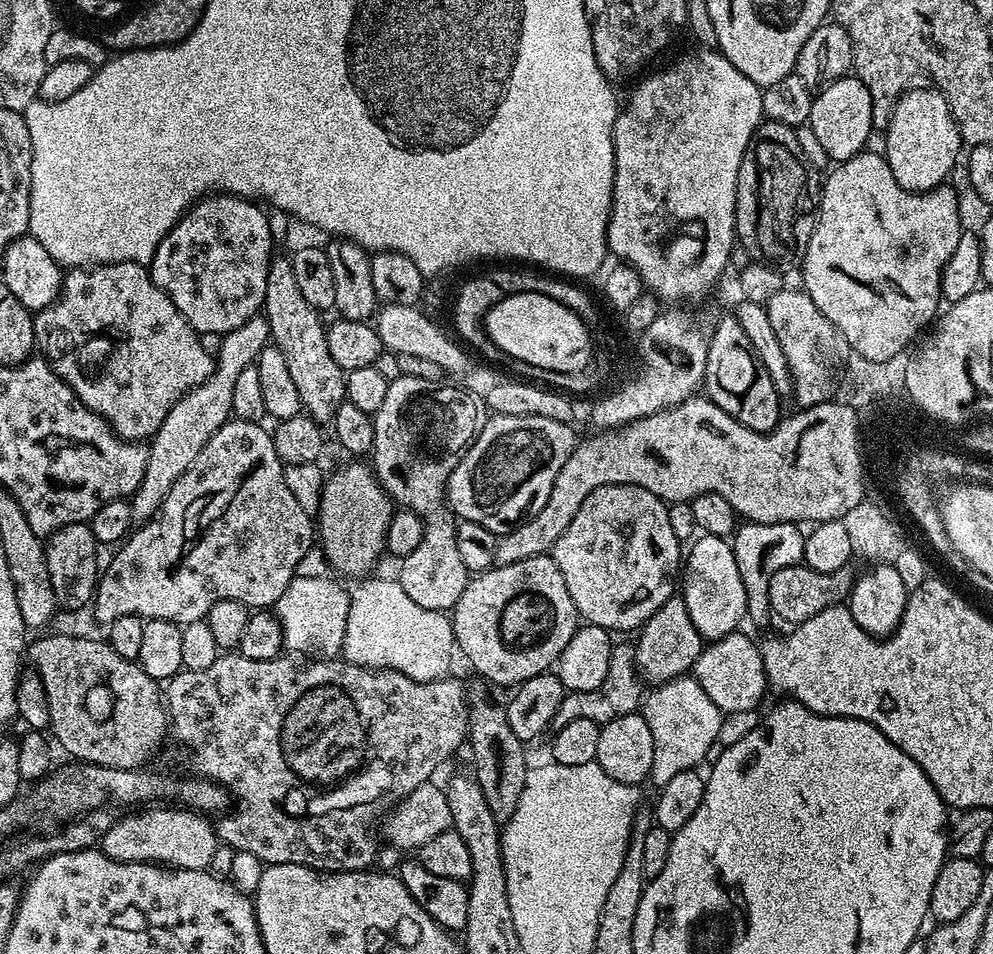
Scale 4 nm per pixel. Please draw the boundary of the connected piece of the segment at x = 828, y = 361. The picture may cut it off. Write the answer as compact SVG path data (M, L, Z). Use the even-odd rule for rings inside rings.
M788 286L781 287L776 291L765 304L767 314L770 316L770 324L774 329L774 334L778 337L778 342L782 346L782 351L786 354L786 360L792 374L793 393L797 397L801 407L829 403L838 389L840 374L846 363L846 356L852 351L846 338L842 337L837 327L820 310L818 306L809 298L808 293L803 289L794 290Z

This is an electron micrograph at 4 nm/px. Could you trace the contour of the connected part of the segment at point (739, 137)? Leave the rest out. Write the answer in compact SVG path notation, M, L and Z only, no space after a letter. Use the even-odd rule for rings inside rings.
M696 50L693 56L684 56L677 62L673 68L668 68L665 72L656 72L653 76L648 76L636 89L632 92L632 97L628 100L628 105L621 107L616 113L616 121L614 122L614 130L612 131L612 145L614 146L614 186L612 187L612 209L608 215L608 250L609 253L616 258L619 258L623 263L630 265L634 271L640 275L643 287L651 290L661 301L664 302L688 302L684 300L700 300L712 287L716 284L716 279L723 274L728 268L728 259L732 256L732 244L737 243L736 238L736 183L738 182L738 170L742 166L742 158L744 152L748 148L748 143L752 140L752 135L755 134L757 126L762 123L764 111L762 110L762 89L754 82L750 82L750 78L746 78L746 74L742 74L742 70L738 70L738 66L734 66L724 57L723 52L719 50Z

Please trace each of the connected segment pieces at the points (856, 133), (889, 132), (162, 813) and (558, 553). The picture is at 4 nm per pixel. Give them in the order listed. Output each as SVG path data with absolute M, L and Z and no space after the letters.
M855 74L843 76L833 84L827 84L812 97L807 125L813 128L814 135L826 150L829 161L843 162L857 156L869 147L868 139L874 135L870 90L862 86Z
M916 86L909 87L905 91L904 95L896 101L894 110L892 111L892 116L888 119L888 127L883 129L882 136L884 136L884 148L882 147L882 155L884 161L890 166L890 174L894 174L894 182L898 182L898 186L902 186L902 190L907 192L930 192L934 188L939 188L945 183L944 180L947 176L951 177L953 175L952 167L954 162L960 155L962 155L962 141L960 138L960 131L956 125L956 120L952 116L952 111L948 105L948 99L945 98L943 92L935 86L924 86L928 88L915 88Z
M148 806L145 812L132 810L129 816L113 819L110 830L100 839L99 847L112 860L123 860L125 862L155 862L160 866L171 866L175 869L186 870L207 869L208 864L216 856L216 844L218 837L215 827L210 823L207 815L196 810L189 810L184 806L173 806L174 808L162 808L166 806Z
M611 484L588 495L578 514L574 514L574 522L566 526L566 534L554 542L550 555L558 570L562 570L566 590L570 590L570 598L574 598L577 613L587 623L602 626L613 634L635 633L659 610L662 602L674 595L682 568L682 541L674 538L665 501L633 484Z

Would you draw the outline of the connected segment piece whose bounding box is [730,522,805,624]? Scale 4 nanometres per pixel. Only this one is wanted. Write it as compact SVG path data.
M744 522L737 527L730 543L738 573L746 590L747 619L756 624L764 624L773 619L770 606L770 578L780 568L794 566L804 559L805 533L799 532L795 523L753 524Z

